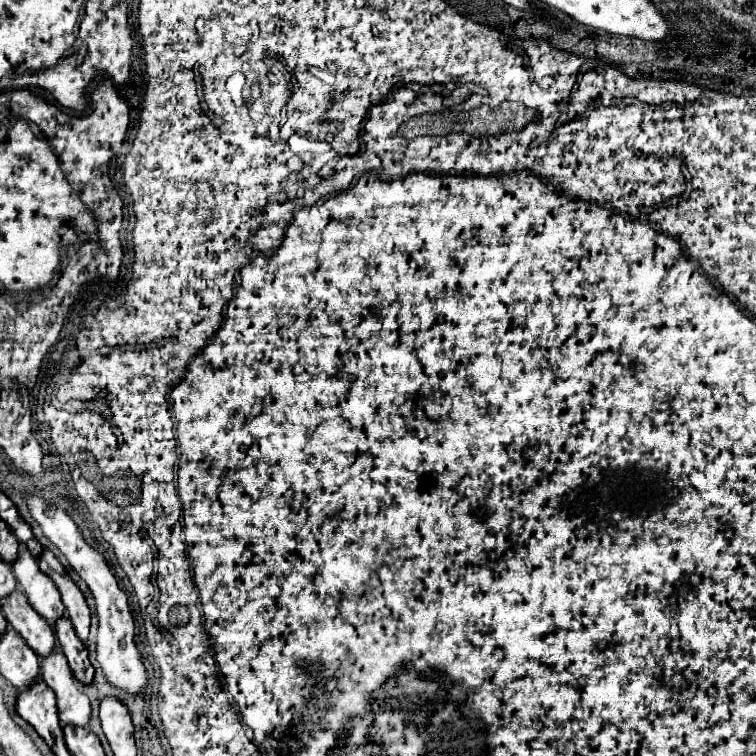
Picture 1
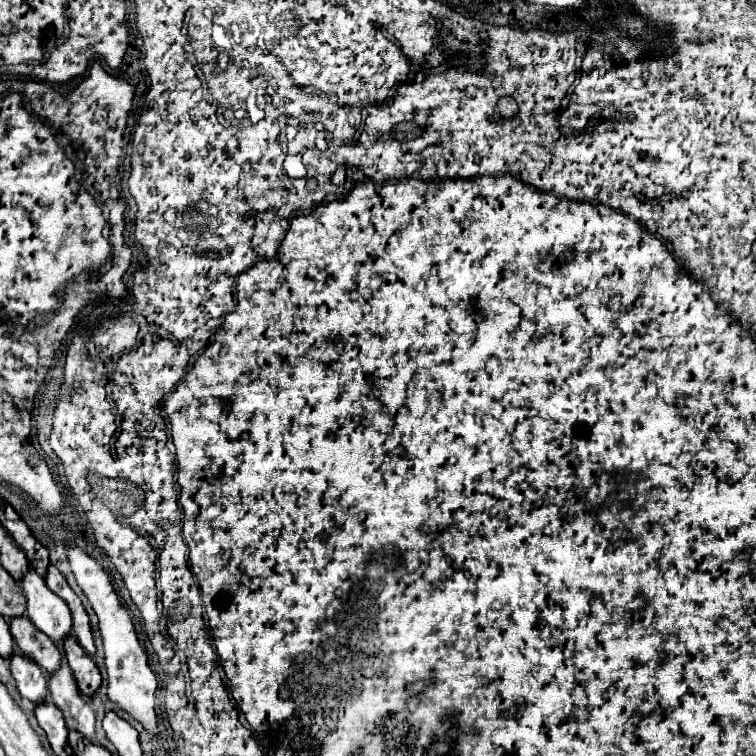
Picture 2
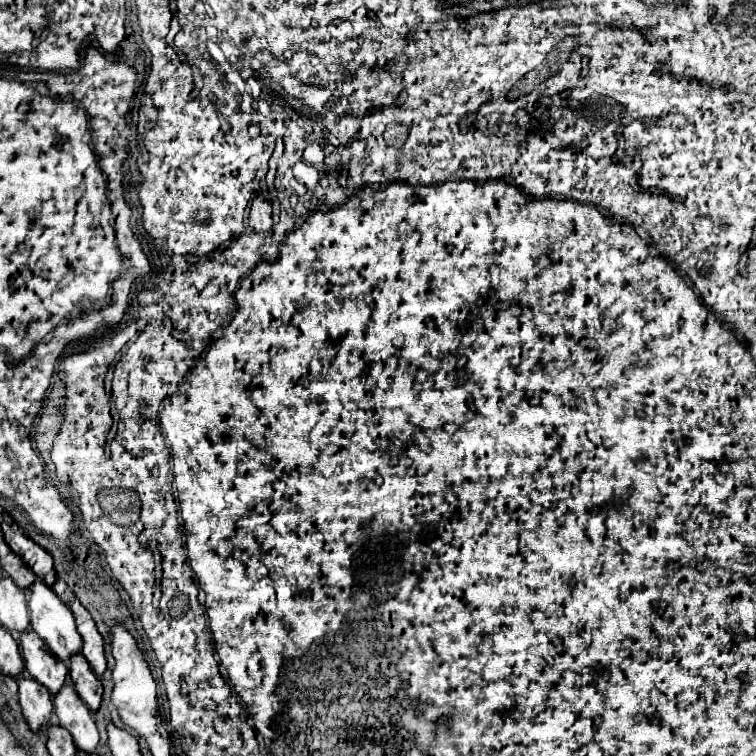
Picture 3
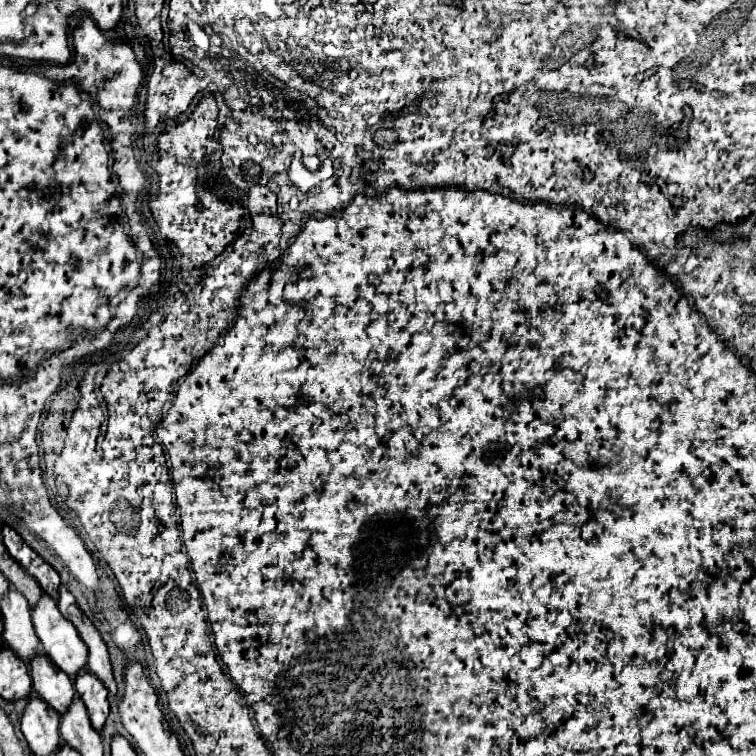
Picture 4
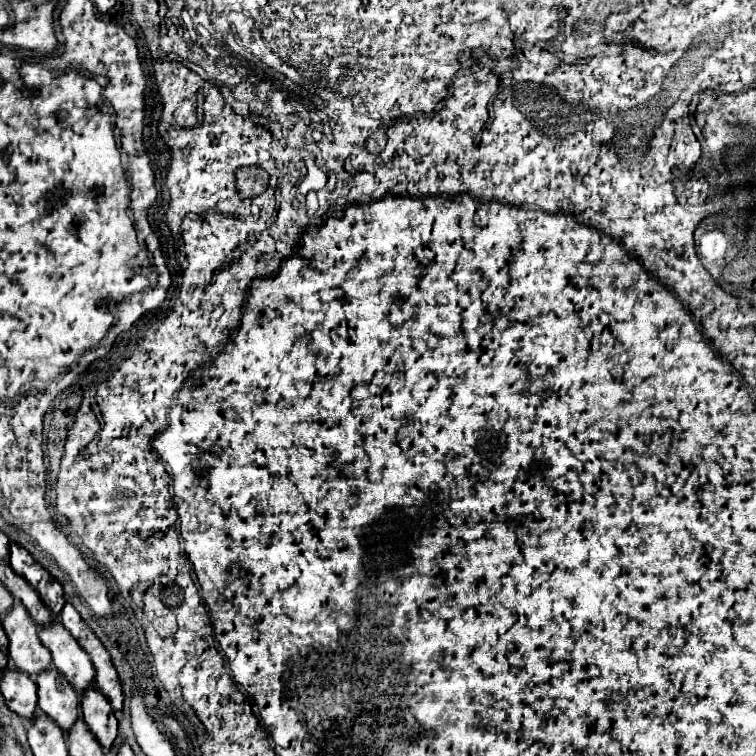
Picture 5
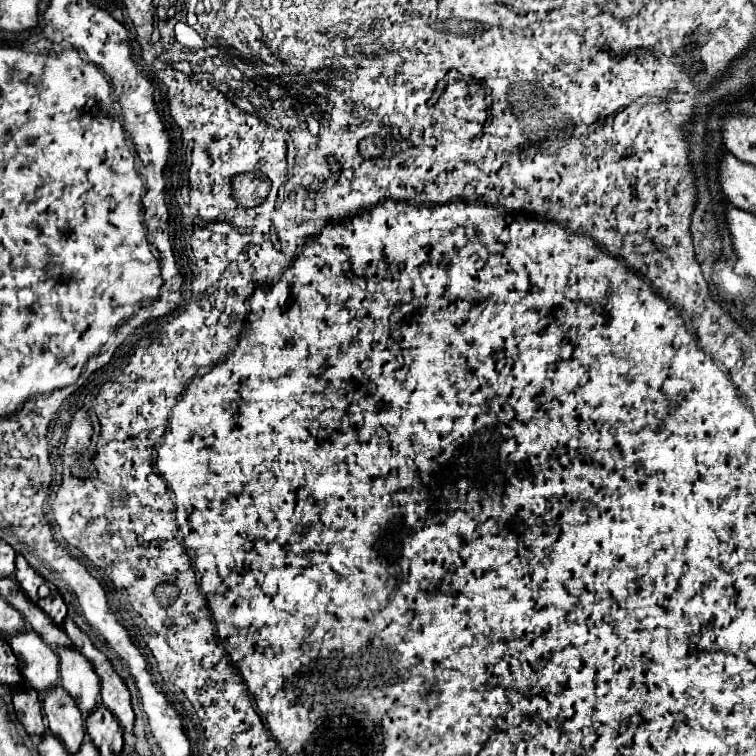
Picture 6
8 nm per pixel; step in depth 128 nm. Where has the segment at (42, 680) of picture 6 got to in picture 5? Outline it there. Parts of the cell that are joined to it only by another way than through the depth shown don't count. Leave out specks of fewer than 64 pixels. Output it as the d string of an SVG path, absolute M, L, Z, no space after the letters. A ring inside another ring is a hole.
M14 604L12 612L2 618L2 626L10 642L8 652L14 660L16 670L26 672L32 678L50 670L52 656L48 648L44 648L44 644L40 642L38 628L22 604Z

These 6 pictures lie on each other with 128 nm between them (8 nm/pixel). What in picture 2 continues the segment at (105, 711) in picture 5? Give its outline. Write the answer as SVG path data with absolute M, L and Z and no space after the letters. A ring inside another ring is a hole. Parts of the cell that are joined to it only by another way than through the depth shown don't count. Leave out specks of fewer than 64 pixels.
M68 636L64 640L64 654L74 672L80 692L84 696L94 696L102 684L102 676L100 676L98 666L94 664L94 660L80 648L80 644L72 636Z

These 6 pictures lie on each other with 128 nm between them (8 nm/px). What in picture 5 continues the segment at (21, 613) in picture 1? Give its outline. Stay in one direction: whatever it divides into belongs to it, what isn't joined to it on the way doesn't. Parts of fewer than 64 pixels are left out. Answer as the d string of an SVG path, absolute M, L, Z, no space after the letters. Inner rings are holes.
M56 668L38 676L36 684L40 710L48 714L64 730L64 734L68 734L72 724L78 720L78 694L72 690L68 680L56 672Z

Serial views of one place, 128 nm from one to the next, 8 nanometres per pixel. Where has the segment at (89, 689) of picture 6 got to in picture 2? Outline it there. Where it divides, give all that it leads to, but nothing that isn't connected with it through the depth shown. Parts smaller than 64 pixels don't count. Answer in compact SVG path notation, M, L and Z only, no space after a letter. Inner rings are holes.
M34 570L24 576L22 590L28 604L26 614L32 624L50 640L62 644L64 638L72 632L70 608L46 586L46 580Z

